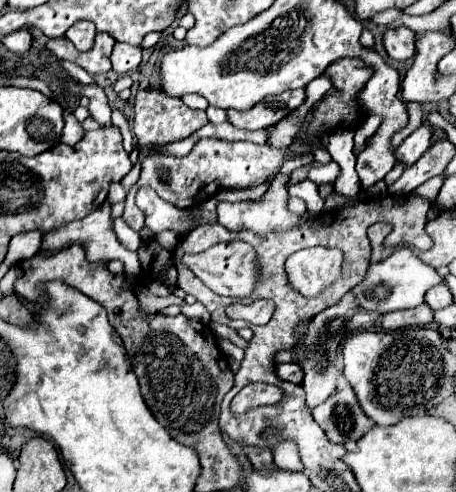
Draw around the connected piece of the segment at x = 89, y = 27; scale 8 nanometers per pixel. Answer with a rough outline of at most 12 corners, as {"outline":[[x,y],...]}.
{"outline":[[76,21],[66,37],[78,49],[90,49],[96,27],[90,21]]}

